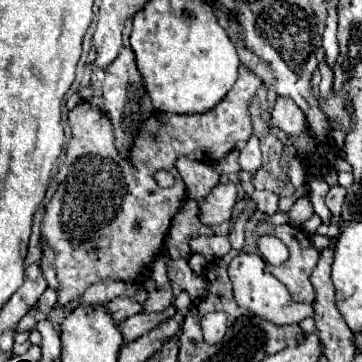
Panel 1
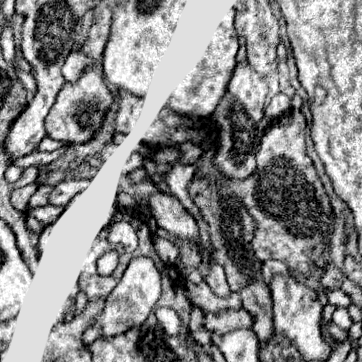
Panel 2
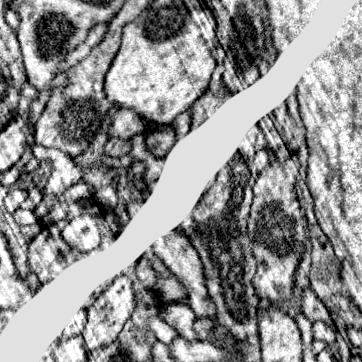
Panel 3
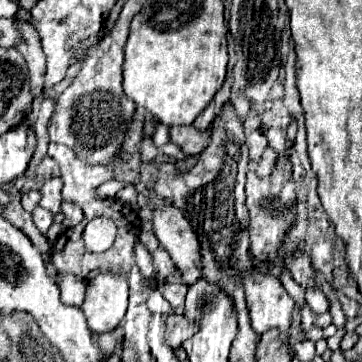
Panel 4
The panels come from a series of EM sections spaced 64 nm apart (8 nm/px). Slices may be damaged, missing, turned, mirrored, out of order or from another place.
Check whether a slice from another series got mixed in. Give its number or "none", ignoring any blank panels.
none

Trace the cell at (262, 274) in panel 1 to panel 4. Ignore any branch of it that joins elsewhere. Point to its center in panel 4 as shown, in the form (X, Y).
(106, 302)

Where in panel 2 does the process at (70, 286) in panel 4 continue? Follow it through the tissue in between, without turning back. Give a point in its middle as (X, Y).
(72, 360)

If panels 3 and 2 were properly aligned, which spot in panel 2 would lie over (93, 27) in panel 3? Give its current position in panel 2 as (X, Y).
(85, 12)

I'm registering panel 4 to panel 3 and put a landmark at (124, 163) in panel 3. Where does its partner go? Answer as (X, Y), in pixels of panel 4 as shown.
(147, 166)

